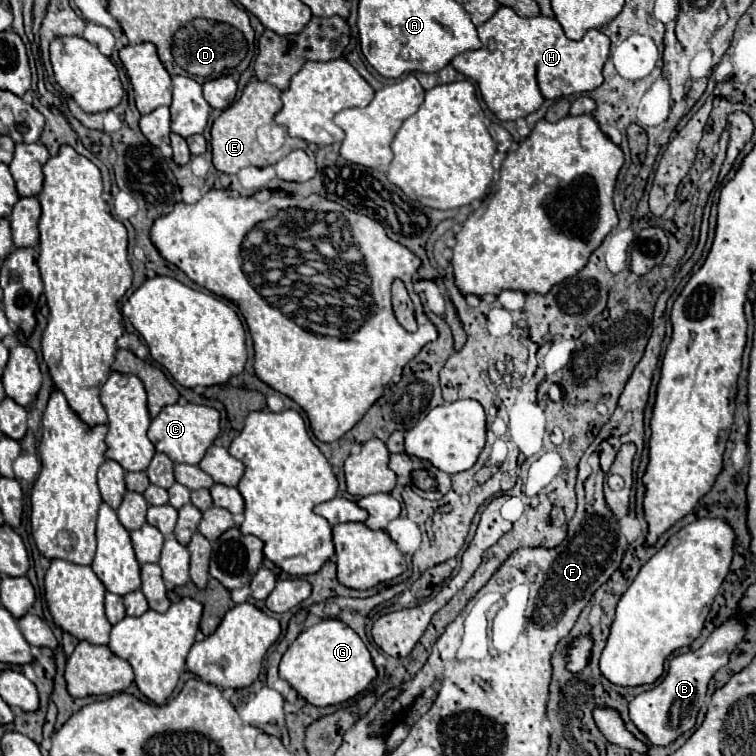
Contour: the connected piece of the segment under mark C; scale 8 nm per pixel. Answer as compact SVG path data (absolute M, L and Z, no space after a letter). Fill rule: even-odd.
M176 402L170 406L164 406L160 414L152 420L148 428L148 438L156 446L156 452L166 454L172 462L184 462L184 464L198 464L208 446L216 440L220 432L220 414L218 410L210 406L190 404L190 402Z

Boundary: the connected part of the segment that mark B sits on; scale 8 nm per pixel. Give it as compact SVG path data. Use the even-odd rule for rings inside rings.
M732 618L732 622L724 622L710 634L702 648L682 656L674 656L670 660L670 670L666 678L654 690L642 692L630 702L630 720L652 746L668 746L680 734L694 728L698 710L702 702L706 702L708 682L718 668L728 664L728 654L736 648L736 642L740 642L740 634L744 634L744 630L740 630L738 620Z

